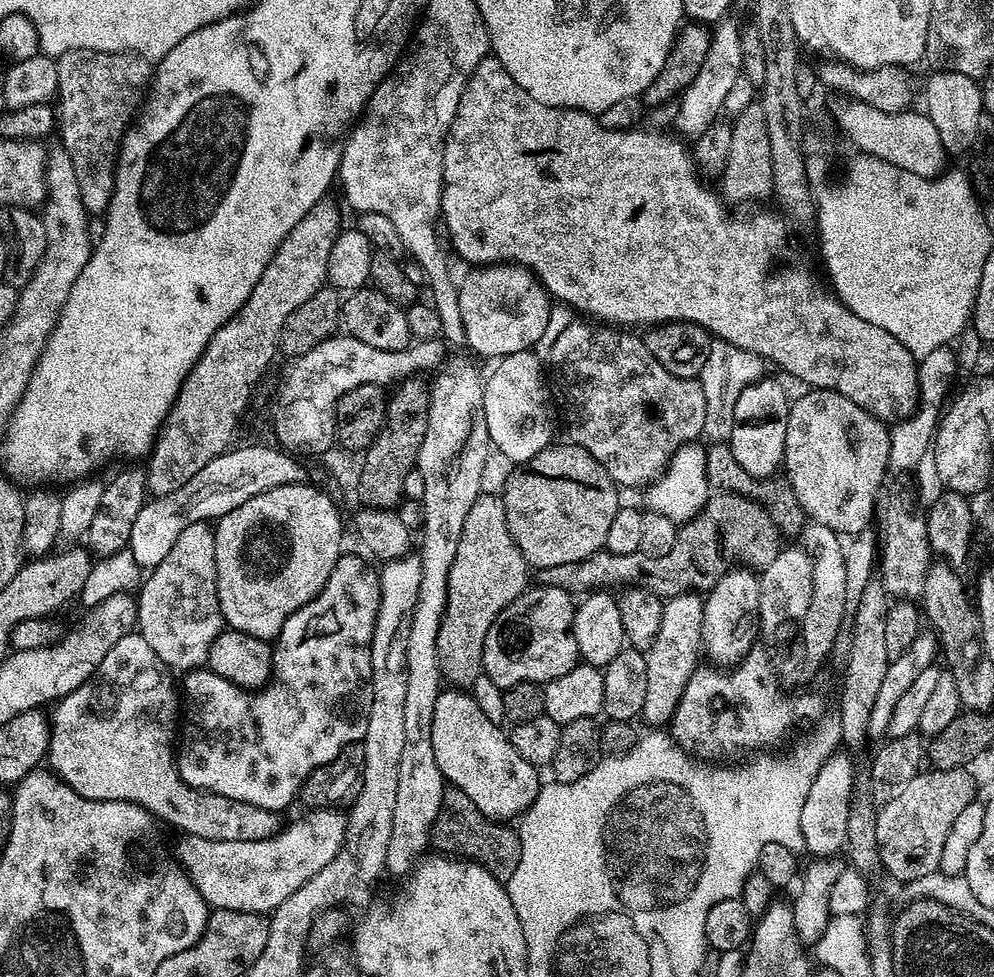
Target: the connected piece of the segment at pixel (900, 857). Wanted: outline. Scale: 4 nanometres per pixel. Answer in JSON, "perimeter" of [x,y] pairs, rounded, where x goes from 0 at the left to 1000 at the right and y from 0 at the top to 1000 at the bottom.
{"perimeter":[[[973,785],[950,789],[930,788],[926,793],[915,796],[915,801],[907,808],[907,813],[903,813],[903,817],[895,817],[895,821],[884,824],[881,832],[881,857],[888,892],[893,892],[899,900],[907,901],[906,903],[926,900],[943,892],[948,878],[948,866],[952,866],[952,854],[956,845],[960,845],[964,833],[968,833],[968,829],[972,829],[972,825],[979,823],[982,818],[982,802]]]}

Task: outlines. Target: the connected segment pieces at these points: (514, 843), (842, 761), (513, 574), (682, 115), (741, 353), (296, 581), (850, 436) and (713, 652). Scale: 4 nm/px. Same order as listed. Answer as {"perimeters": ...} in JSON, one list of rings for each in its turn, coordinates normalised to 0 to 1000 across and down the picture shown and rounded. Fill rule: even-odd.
{"perimeters":[[[[455,807],[447,816],[447,824],[443,826],[439,844],[435,846],[435,864],[443,867],[440,869],[444,873],[458,874],[468,880],[476,880],[478,884],[484,884],[504,903],[517,899],[517,890],[521,890],[521,882],[525,878],[522,851],[510,842],[492,839],[460,807]]],[[[848,770],[838,771],[820,794],[807,827],[807,852],[810,869],[821,878],[835,878],[852,865],[854,829],[860,812],[861,796],[856,778]]],[[[485,506],[477,514],[477,518],[473,518],[473,526],[469,526],[469,534],[465,537],[465,551],[461,551],[461,567],[457,567],[457,579],[453,579],[449,624],[441,647],[443,691],[452,701],[471,706],[479,695],[484,695],[489,649],[493,649],[493,641],[497,641],[503,625],[516,618],[532,601],[531,585],[533,586],[531,572],[525,567],[525,563],[521,563],[509,538],[509,518],[506,511],[502,507]]],[[[738,16],[729,17],[728,20],[719,26],[714,50],[711,51],[706,71],[703,72],[702,79],[698,80],[697,84],[689,91],[688,97],[682,102],[677,128],[685,140],[699,143],[708,137],[719,123],[723,122],[731,96],[735,93],[742,78],[747,75],[746,34],[746,25],[743,25]]],[[[717,347],[714,363],[710,366],[707,379],[703,383],[703,390],[710,404],[710,432],[707,433],[707,445],[717,453],[731,453],[737,444],[738,416],[751,395],[770,386],[771,371],[757,359],[746,358],[744,355],[731,351],[729,348]]],[[[307,493],[270,501],[216,533],[217,607],[226,640],[232,646],[252,649],[261,655],[277,656],[288,633],[295,631],[306,618],[312,617],[328,600],[344,568],[342,552],[346,549],[346,536],[342,533],[337,514],[328,505],[312,496]],[[262,530],[276,534],[290,532],[296,553],[290,581],[284,585],[284,590],[274,594],[252,592],[241,573],[245,551]]],[[[819,397],[810,400],[810,405],[805,405],[796,410],[793,419],[793,431],[791,432],[791,456],[789,458],[788,482],[795,493],[795,497],[802,508],[802,513],[806,516],[810,529],[816,533],[826,535],[827,538],[833,538],[835,542],[844,546],[846,550],[858,551],[865,545],[872,541],[877,535],[877,527],[881,524],[881,511],[885,508],[885,498],[889,495],[889,486],[895,483],[895,461],[897,456],[897,444],[894,435],[888,430],[881,429],[871,420],[867,420],[855,407],[851,407],[842,401],[836,401],[830,397]]],[[[740,579],[707,611],[706,663],[717,681],[729,686],[746,679],[762,662],[765,591],[756,580]]]]}

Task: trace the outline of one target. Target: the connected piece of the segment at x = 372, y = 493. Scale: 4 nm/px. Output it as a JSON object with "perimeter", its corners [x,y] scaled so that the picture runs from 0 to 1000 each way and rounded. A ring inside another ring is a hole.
{"perimeter":[[[411,387],[409,389],[401,390],[397,394],[396,400],[398,402],[393,402],[390,405],[390,419],[388,420],[388,428],[386,429],[386,439],[379,444],[376,448],[376,452],[372,458],[365,464],[364,467],[364,477],[362,481],[362,496],[360,498],[360,507],[362,506],[362,516],[369,518],[371,520],[385,520],[385,521],[397,521],[399,517],[403,515],[407,511],[408,505],[406,505],[406,498],[410,495],[410,486],[415,486],[416,480],[419,479],[419,470],[421,469],[421,465],[425,461],[425,448],[429,448],[429,436],[431,435],[431,417],[433,416],[433,397],[430,392],[426,393],[426,388],[423,387]]]}

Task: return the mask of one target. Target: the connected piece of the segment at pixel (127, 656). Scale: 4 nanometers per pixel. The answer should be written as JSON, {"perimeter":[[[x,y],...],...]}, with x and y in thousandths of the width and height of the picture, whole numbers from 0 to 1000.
{"perimeter":[[[134,645],[128,651],[119,653],[111,669],[103,673],[97,689],[80,704],[80,712],[70,709],[56,721],[60,733],[51,730],[52,754],[48,760],[47,785],[82,817],[126,819],[141,823],[158,840],[166,839],[182,847],[185,856],[199,855],[205,859],[221,860],[270,858],[272,850],[283,846],[283,836],[279,832],[227,817],[223,813],[190,807],[181,795],[175,777],[175,758],[179,753],[179,700],[173,697],[172,691],[174,689],[169,681],[161,677],[155,665],[151,665],[151,657],[147,657],[140,646]]]}

